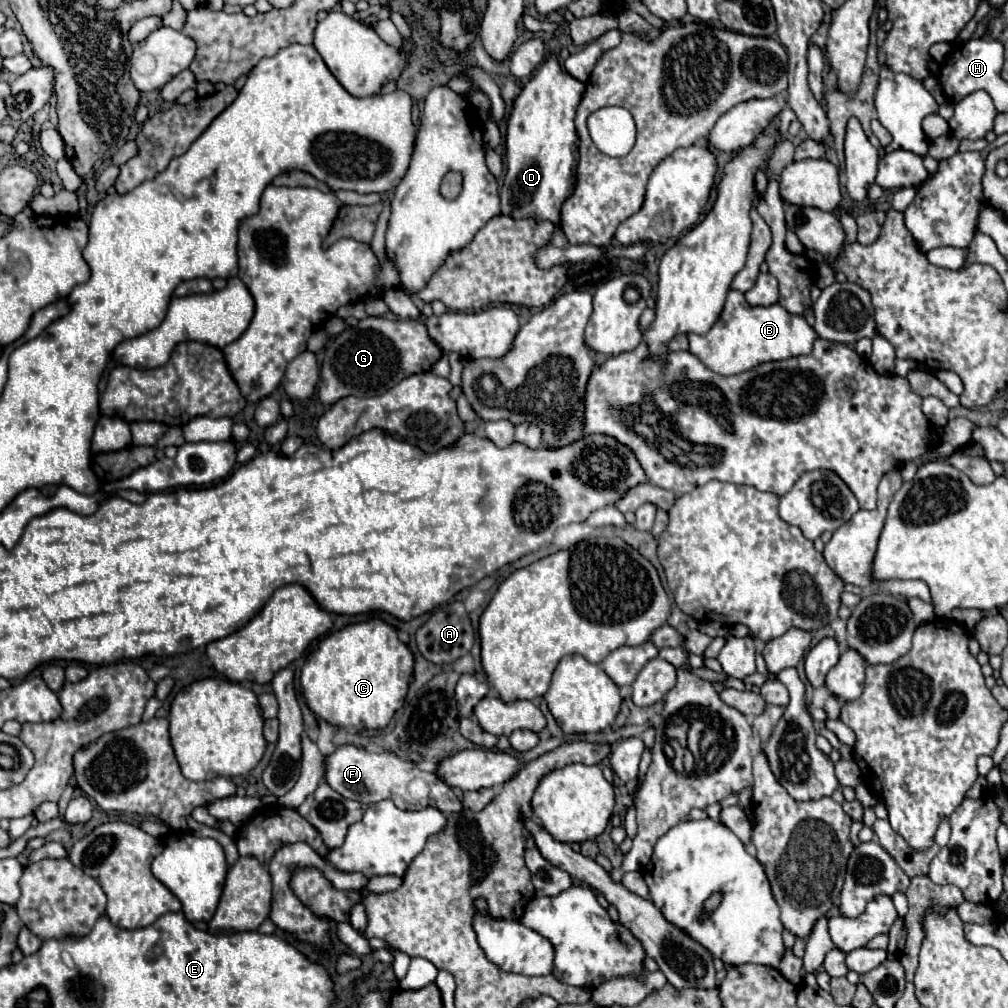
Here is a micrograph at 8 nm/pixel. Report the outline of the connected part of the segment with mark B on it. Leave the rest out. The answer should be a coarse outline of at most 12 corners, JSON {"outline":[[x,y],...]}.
{"outline":[[728,292],[690,352],[724,376],[808,354],[816,332],[780,304]]}

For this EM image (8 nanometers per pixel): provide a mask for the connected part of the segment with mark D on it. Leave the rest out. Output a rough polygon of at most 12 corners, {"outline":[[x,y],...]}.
{"outline":[[552,54],[516,96],[502,214],[558,222],[584,82]]}

